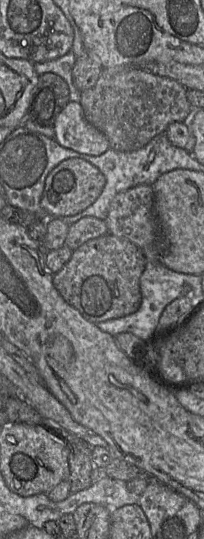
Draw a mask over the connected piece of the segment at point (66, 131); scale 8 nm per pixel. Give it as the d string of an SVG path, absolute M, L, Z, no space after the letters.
M70 101L56 118L55 140L76 152L99 156L110 148L107 137L84 117L80 102Z

